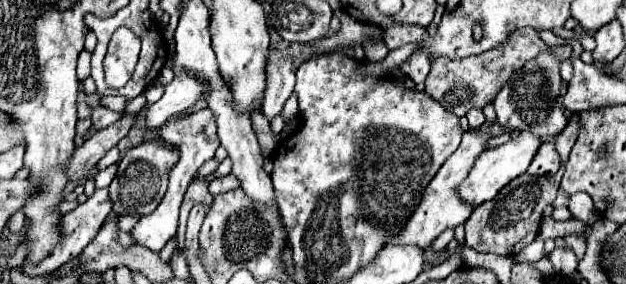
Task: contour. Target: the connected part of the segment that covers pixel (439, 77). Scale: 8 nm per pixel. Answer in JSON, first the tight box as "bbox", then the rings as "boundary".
{"bbox":[425,27,571,117],"boundary":[[[531,27],[515,29],[513,33],[509,33],[509,39],[505,39],[505,43],[501,43],[499,47],[493,47],[493,51],[485,51],[481,55],[471,55],[467,59],[453,59],[453,61],[447,57],[433,59],[431,71],[425,79],[425,91],[435,101],[439,101],[447,111],[453,111],[457,117],[463,117],[471,109],[483,109],[487,103],[493,103],[505,81],[509,81],[511,75],[523,67],[523,63],[535,59],[543,51],[555,53],[555,57],[561,61],[571,57],[569,45],[547,47],[535,29]]]}

